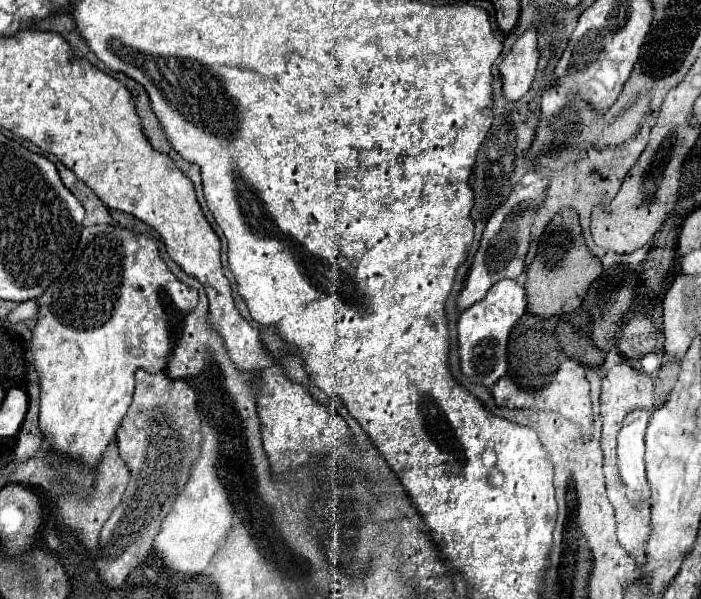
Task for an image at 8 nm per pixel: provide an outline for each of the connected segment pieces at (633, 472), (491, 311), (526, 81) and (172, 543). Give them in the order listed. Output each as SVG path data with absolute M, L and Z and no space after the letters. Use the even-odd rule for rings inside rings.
M633 411L623 421L619 431L619 469L621 479L625 481L631 501L639 503L651 497L649 483L645 479L645 463L643 463L643 437L647 429L649 413Z
M501 279L487 291L485 299L461 313L457 321L459 365L461 373L469 377L473 385L495 385L495 381L507 373L507 339L513 325L525 315L525 311L527 299L523 285L513 279ZM489 375L493 375L493 381L489 379Z
M529 25L499 65L501 91L505 101L515 103L529 91L537 69L537 59L537 27Z
M203 421L201 431L203 431L201 455L191 469L191 477L185 489L177 495L169 515L161 523L159 535L153 541L153 549L159 553L165 565L171 571L183 575L199 575L209 565L213 553L217 553L221 541L227 537L233 519L233 507L229 505L225 487L221 485L217 475L219 437L209 421Z

